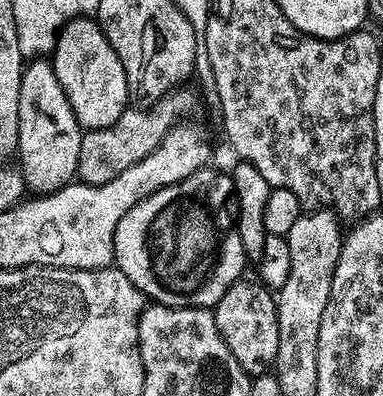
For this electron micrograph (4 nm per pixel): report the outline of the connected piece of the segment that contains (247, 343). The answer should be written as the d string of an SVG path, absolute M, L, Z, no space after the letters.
M240 278L236 280L229 290L214 306L217 330L229 346L233 358L245 370L247 375L254 378L268 375L275 367L277 358L277 310L275 309L275 296L272 289L260 284L258 279Z

